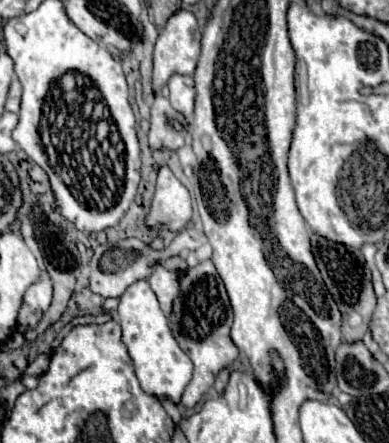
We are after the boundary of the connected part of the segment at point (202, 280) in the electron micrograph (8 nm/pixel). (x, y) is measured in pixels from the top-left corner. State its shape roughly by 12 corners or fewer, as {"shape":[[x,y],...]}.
{"shape":[[212,261],[182,273],[168,321],[194,363],[192,409],[238,357],[230,299]]}

